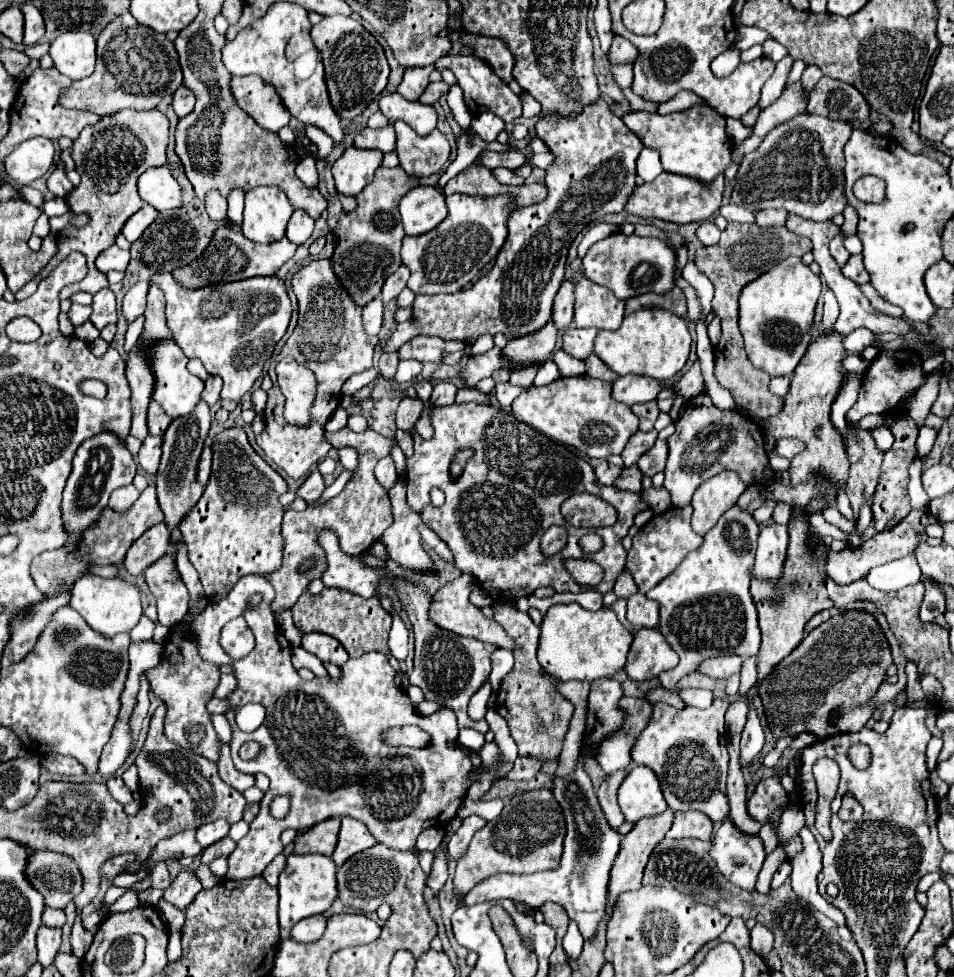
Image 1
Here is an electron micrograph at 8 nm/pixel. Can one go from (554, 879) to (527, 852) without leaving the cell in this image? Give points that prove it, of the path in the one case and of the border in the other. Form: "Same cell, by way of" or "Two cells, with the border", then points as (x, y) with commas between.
Two cells, with the border (481, 881), (502, 873), (531, 875), (537, 872), (557, 869), (560, 864), (560, 857), (563, 855), (564, 839), (566, 836), (566, 822), (562, 810)

